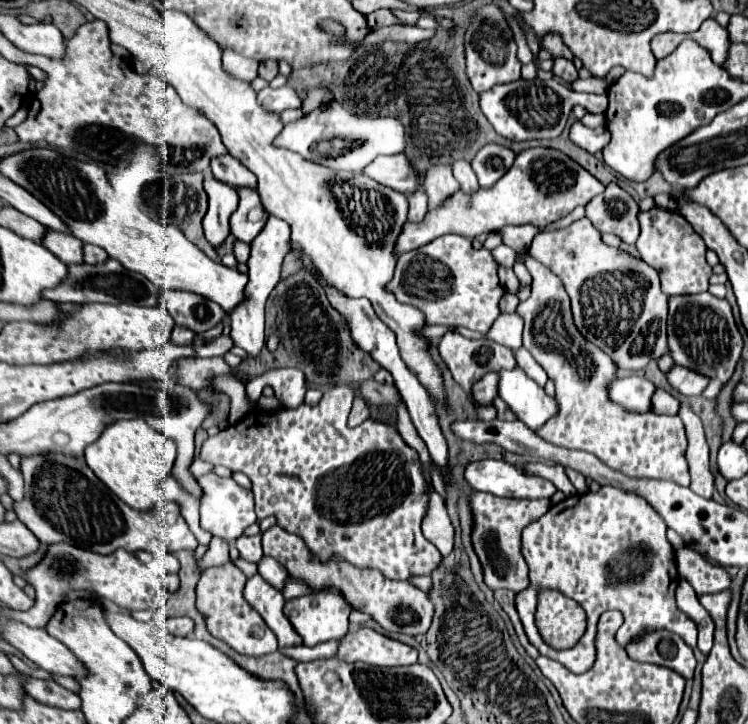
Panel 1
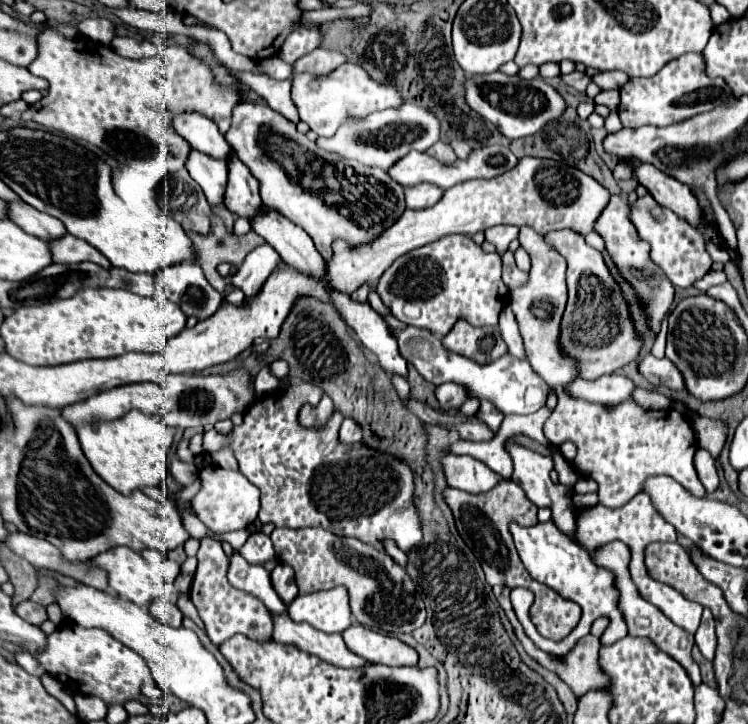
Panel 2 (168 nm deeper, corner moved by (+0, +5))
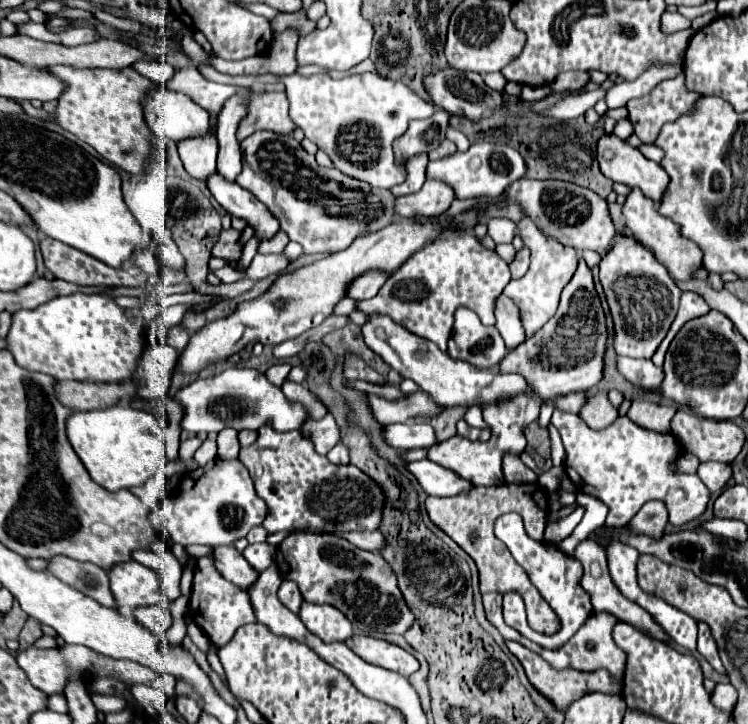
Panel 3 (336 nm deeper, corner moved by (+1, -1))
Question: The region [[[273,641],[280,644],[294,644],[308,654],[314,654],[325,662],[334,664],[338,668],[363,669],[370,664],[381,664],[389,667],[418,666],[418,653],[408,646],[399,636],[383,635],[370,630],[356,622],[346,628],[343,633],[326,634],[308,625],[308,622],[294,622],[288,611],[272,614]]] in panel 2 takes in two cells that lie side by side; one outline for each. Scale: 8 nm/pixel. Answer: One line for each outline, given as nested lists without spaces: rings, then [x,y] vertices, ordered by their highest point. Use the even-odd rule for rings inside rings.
[[[288,611],[272,614],[273,641],[280,644],[294,644],[308,654],[314,654],[338,668],[363,669],[370,663],[349,650],[342,633],[326,634],[308,625],[308,622],[294,622]]]
[[[353,622],[344,630],[342,637],[351,652],[370,664],[418,666],[418,653],[399,636],[383,635]]]

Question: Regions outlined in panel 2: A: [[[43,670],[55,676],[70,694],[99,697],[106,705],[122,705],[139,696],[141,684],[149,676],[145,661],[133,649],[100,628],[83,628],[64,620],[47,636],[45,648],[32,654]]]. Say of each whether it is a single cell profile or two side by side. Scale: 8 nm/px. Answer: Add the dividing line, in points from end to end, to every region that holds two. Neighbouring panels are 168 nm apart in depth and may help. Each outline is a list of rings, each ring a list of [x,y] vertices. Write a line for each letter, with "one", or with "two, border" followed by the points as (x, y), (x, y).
A: one

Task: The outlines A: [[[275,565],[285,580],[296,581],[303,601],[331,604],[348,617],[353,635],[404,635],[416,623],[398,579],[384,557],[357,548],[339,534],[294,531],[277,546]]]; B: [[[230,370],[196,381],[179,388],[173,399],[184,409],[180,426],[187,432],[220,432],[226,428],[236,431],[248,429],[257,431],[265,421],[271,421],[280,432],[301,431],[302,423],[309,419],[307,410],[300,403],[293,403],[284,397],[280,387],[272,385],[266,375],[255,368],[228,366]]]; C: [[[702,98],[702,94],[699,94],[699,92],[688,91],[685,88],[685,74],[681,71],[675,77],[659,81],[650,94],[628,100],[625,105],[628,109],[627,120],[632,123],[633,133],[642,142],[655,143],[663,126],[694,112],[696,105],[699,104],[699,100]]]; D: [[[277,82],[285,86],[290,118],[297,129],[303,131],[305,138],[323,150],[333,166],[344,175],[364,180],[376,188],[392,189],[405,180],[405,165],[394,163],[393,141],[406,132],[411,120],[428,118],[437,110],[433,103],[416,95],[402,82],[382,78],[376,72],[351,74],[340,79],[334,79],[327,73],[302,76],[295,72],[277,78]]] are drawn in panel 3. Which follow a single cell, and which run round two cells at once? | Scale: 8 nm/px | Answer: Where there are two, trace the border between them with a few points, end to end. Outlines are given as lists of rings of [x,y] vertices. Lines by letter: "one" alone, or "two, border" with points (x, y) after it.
A: one
B: one
C: one
D: one

